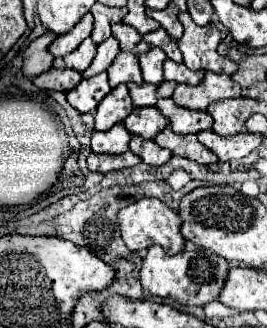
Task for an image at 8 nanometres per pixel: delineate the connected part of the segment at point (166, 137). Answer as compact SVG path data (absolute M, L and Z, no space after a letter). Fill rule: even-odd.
M169 127L155 137L155 143L159 147L169 149L173 155L193 159L199 165L211 165L211 163L219 161L217 155L213 155L211 151L205 151L205 147L201 147L201 143L197 141L195 135L177 135Z

